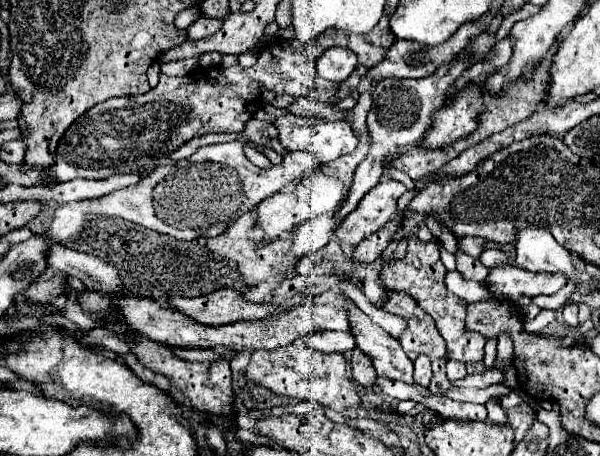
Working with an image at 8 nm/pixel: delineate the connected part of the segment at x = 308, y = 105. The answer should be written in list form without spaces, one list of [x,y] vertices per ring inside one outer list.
[[[294,98],[294,102],[286,108],[290,114],[298,114],[298,116],[312,116],[312,118],[324,118],[324,120],[330,120],[330,122],[336,122],[336,120],[342,120],[344,114],[336,108],[332,108],[330,104],[322,104],[314,98]]]

